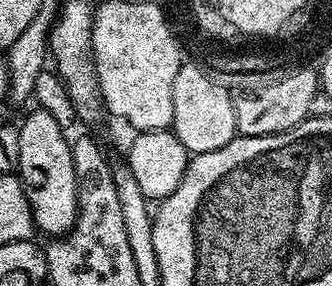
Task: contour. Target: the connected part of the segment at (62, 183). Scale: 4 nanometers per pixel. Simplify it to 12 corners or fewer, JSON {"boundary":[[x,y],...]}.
{"boundary":[[38,108],[18,123],[17,177],[40,231],[79,215],[65,128]]}

